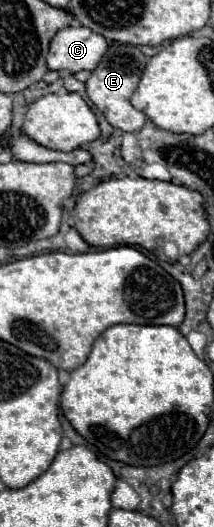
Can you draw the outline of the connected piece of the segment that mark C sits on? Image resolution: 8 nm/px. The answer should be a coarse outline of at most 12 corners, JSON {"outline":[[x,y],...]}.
{"outline":[[64,27],[50,43],[48,69],[94,71],[106,39]]}

